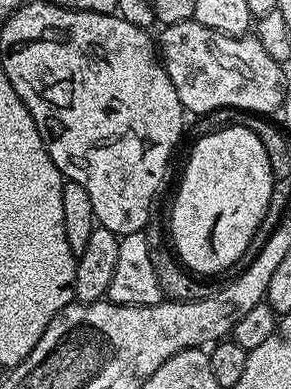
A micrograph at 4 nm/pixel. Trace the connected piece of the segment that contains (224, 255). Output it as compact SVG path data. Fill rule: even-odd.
M223 126L196 140L181 187L173 198L168 233L181 265L194 275L209 276L205 274L231 269L245 253L250 253L249 245L259 234L271 202L273 177L263 140L251 128Z

